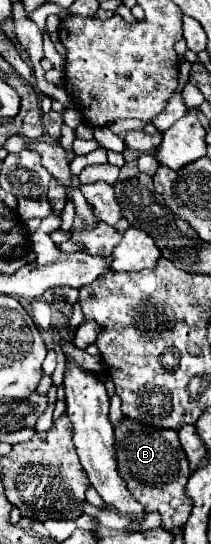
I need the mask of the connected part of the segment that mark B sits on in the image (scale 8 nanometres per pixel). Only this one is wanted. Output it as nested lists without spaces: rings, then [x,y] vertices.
[[[129,418],[115,428],[117,462],[121,476],[125,478],[129,492],[145,506],[147,512],[161,512],[163,528],[185,526],[191,514],[191,502],[185,496],[185,484],[189,480],[189,460],[181,450],[175,430],[153,430]]]

